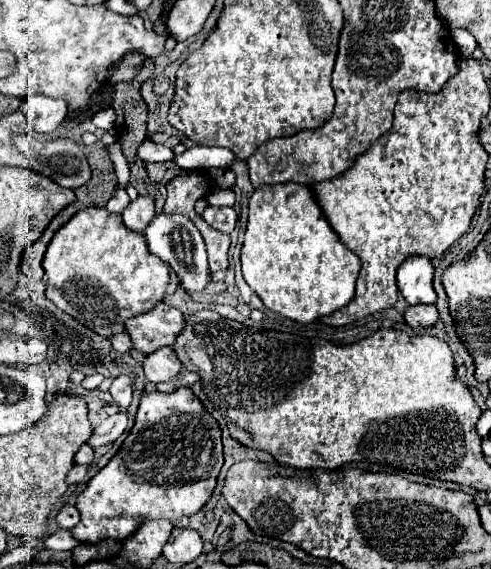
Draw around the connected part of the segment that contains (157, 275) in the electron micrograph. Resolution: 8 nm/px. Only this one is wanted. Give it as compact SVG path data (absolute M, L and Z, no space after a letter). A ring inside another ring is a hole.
M105 208L81 210L65 226L61 226L47 246L43 268L47 274L47 298L57 308L105 338L125 332L127 318L153 310L155 304L163 300L163 296L173 294L179 286L175 272L171 272L171 268L163 264L163 260L147 250L145 236L125 228L121 216L109 214Z

